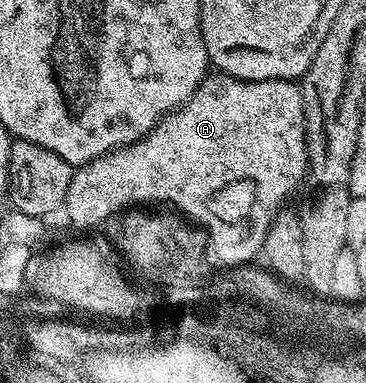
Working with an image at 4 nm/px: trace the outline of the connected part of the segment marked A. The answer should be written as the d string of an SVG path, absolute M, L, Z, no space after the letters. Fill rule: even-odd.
M221 73L207 74L202 83L196 89L196 93L182 104L177 111L170 112L165 119L161 119L157 125L148 132L143 139L137 139L135 143L130 143L127 147L120 147L117 151L110 151L102 155L99 159L93 159L90 163L81 164L74 171L72 181L68 185L64 212L78 227L89 227L95 229L103 226L113 217L117 211L125 212L127 209L137 208L137 203L171 203L174 207L179 207L181 214L187 220L203 226L212 232L212 245L218 247L218 255L225 258L229 268L240 267L257 260L262 253L264 237L268 233L274 219L280 211L287 206L285 199L293 196L290 187L293 183L298 183L300 178L300 160L306 159L304 149L308 146L306 139L306 107L302 104L302 95L298 92L299 84L289 79L269 79L268 81L252 81L251 79L237 79L231 75Z

